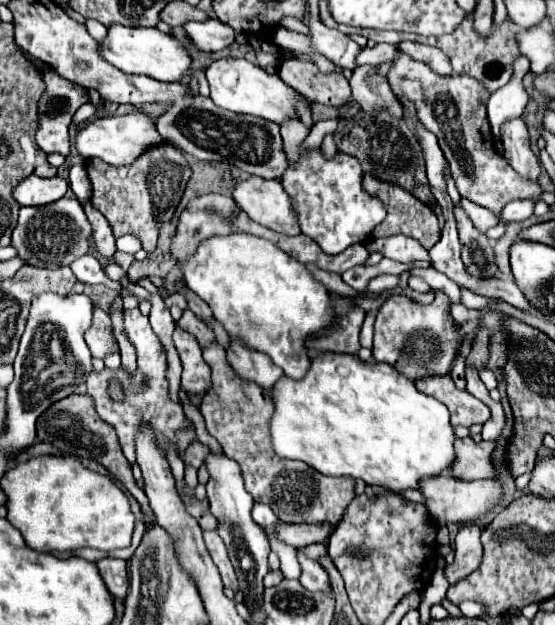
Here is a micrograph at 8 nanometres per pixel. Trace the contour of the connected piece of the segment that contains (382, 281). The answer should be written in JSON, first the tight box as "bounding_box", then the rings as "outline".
{"bounding_box":[369,275,399,293],"outline":[[[379,275],[379,277],[371,279],[371,283],[369,283],[371,293],[379,293],[387,287],[399,287],[399,277],[397,275]]]}

